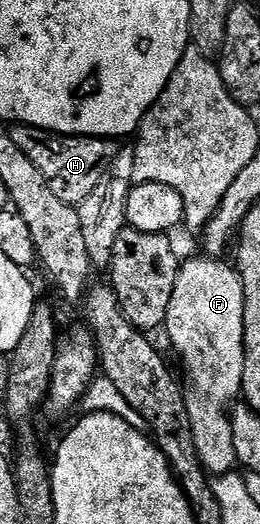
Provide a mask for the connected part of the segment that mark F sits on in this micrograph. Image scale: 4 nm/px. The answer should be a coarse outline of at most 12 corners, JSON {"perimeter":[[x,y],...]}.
{"perimeter":[[226,260],[179,265],[164,334],[194,385],[207,475],[238,466],[244,284]]}

